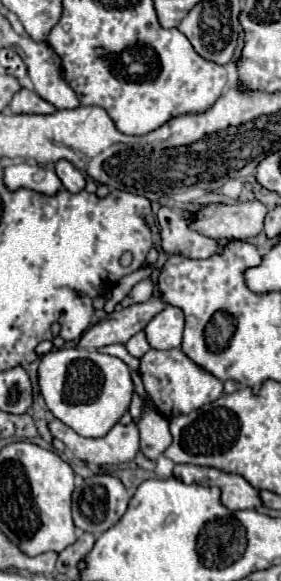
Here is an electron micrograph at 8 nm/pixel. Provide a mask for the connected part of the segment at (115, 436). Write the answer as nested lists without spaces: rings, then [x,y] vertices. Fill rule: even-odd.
[[[54,418],[50,422],[50,432],[54,438],[62,440],[76,458],[88,464],[122,464],[134,460],[138,454],[138,428],[134,422],[128,426],[116,424],[104,438],[82,438]]]

